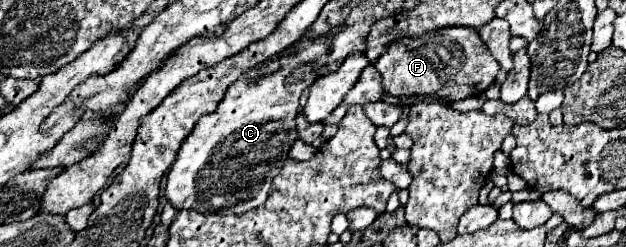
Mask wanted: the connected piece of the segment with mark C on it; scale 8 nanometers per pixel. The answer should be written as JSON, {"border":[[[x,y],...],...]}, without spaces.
{"border":[[[316,39],[312,47],[300,51],[292,59],[284,59],[284,67],[258,83],[244,83],[240,77],[232,83],[214,113],[198,119],[192,133],[182,143],[178,157],[168,173],[164,189],[166,199],[176,209],[194,209],[204,215],[240,215],[260,207],[268,199],[270,185],[288,159],[288,147],[296,141],[296,115],[302,91],[318,75],[308,75],[292,85],[284,83],[284,75],[296,65],[318,59],[324,63],[328,39]]]}

